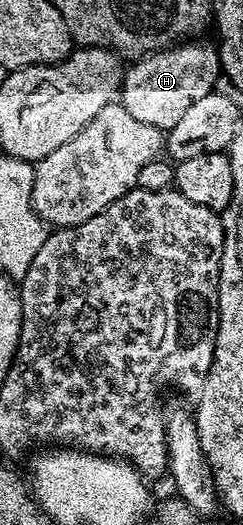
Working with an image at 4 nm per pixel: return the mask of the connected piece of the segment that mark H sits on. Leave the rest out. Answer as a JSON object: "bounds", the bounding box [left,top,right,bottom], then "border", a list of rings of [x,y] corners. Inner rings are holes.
{"bounds":[120,43,220,131],"border":[[[175,43],[156,53],[148,53],[137,58],[131,69],[129,66],[125,70],[120,103],[128,115],[140,119],[140,123],[146,123],[148,127],[169,131],[184,119],[192,103],[215,92],[220,76],[218,50],[213,44],[194,44],[198,43]]]}

